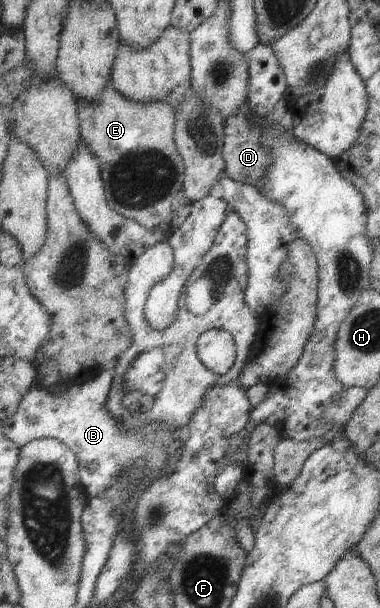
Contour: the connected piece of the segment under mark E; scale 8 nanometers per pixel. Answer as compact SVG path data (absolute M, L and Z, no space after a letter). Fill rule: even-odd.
M112 82L104 90L103 100L99 104L82 101L79 104L81 135L84 143L99 159L110 207L144 227L160 228L171 235L184 225L193 210L193 203L185 191L185 161L175 140L176 120L176 111L170 104L134 103L116 91Z

